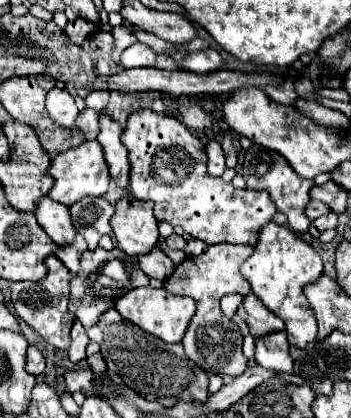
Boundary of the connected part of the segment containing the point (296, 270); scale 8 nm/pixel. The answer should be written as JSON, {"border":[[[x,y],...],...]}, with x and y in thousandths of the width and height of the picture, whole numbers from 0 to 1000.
{"border":[[[769,531],[746,545],[724,608],[689,632],[684,646],[752,732],[809,766],[821,818],[849,833],[877,833],[900,813],[906,780],[895,742],[866,708],[866,684],[900,675],[917,660],[923,632],[912,608],[883,584],[855,574],[826,545]]]}

